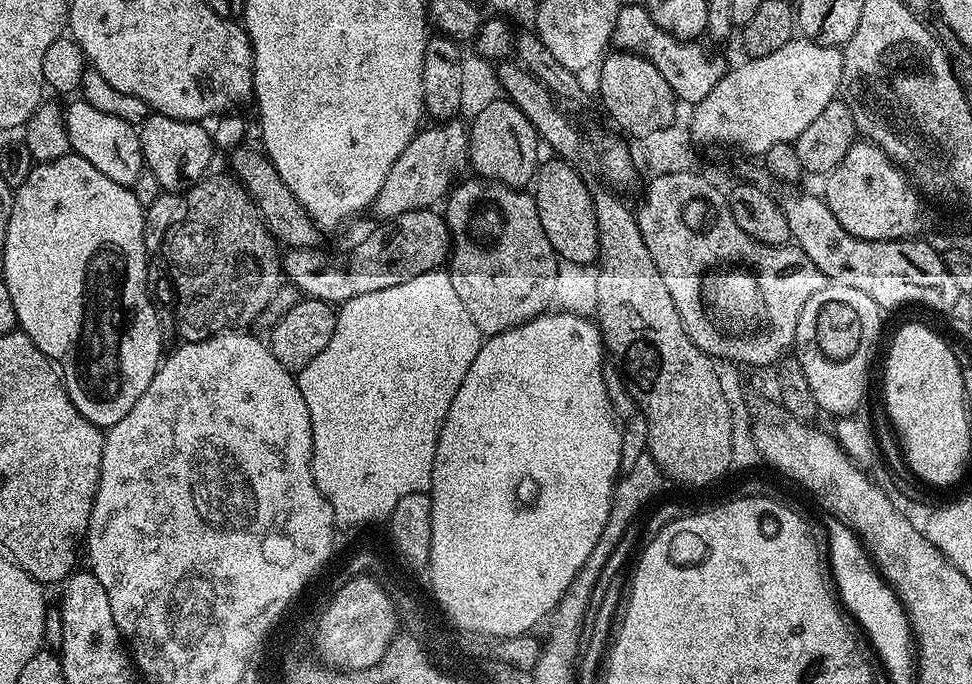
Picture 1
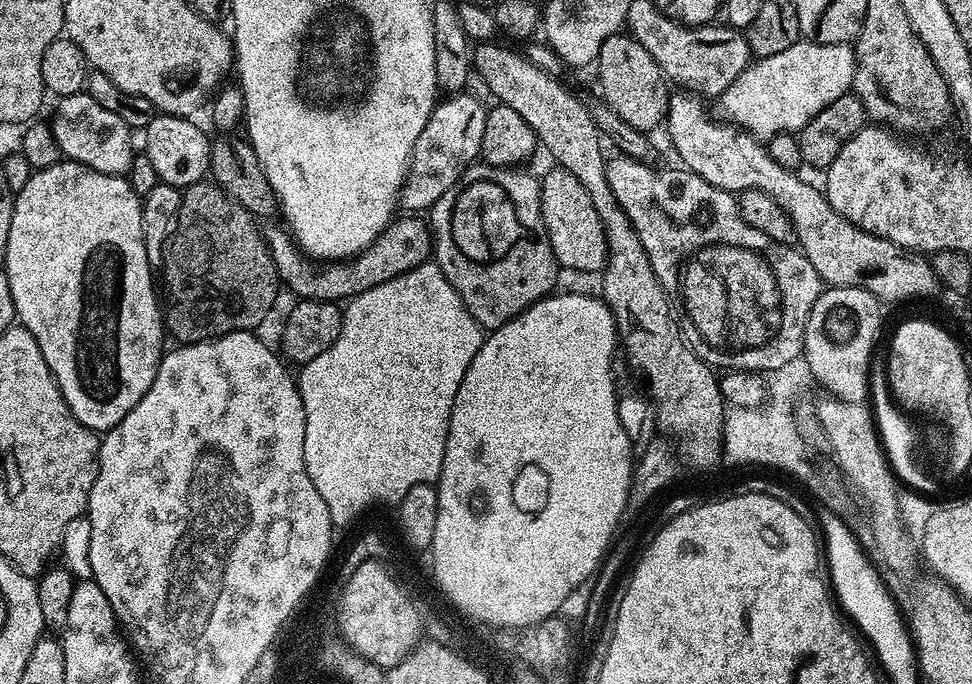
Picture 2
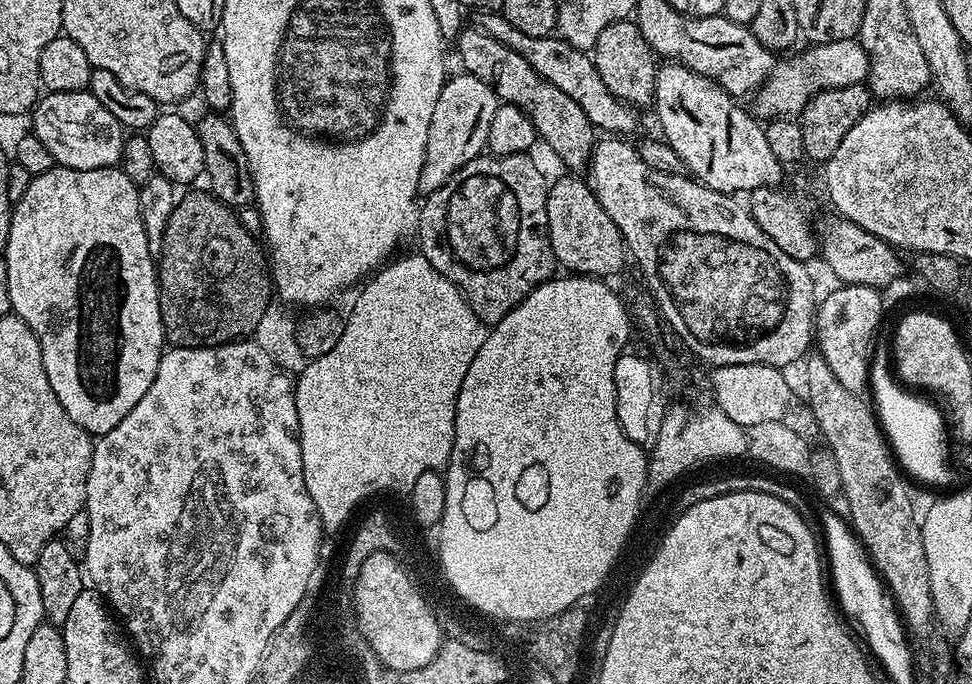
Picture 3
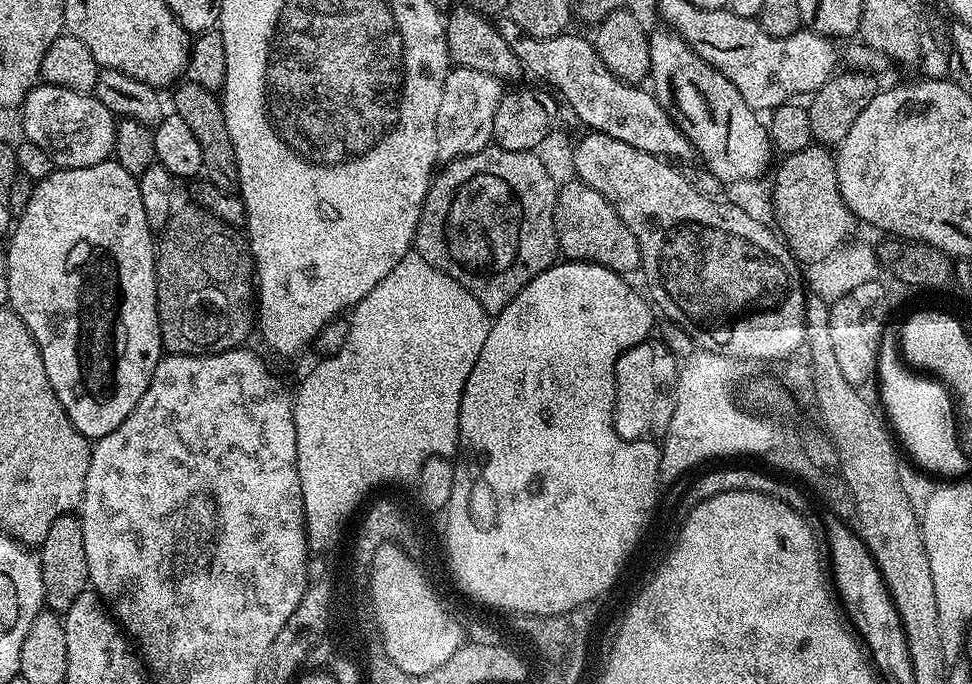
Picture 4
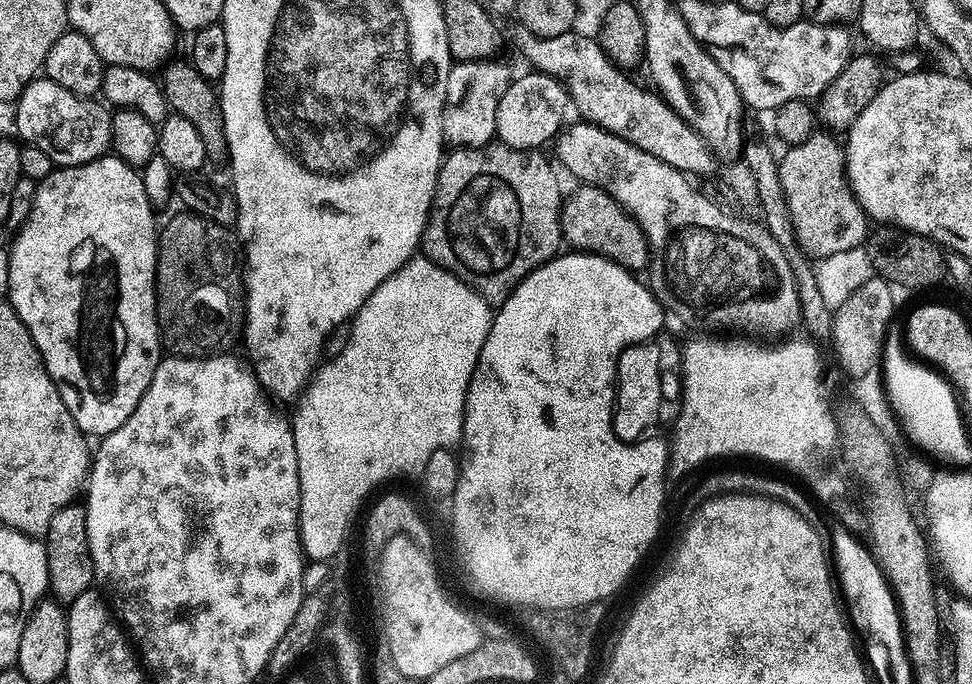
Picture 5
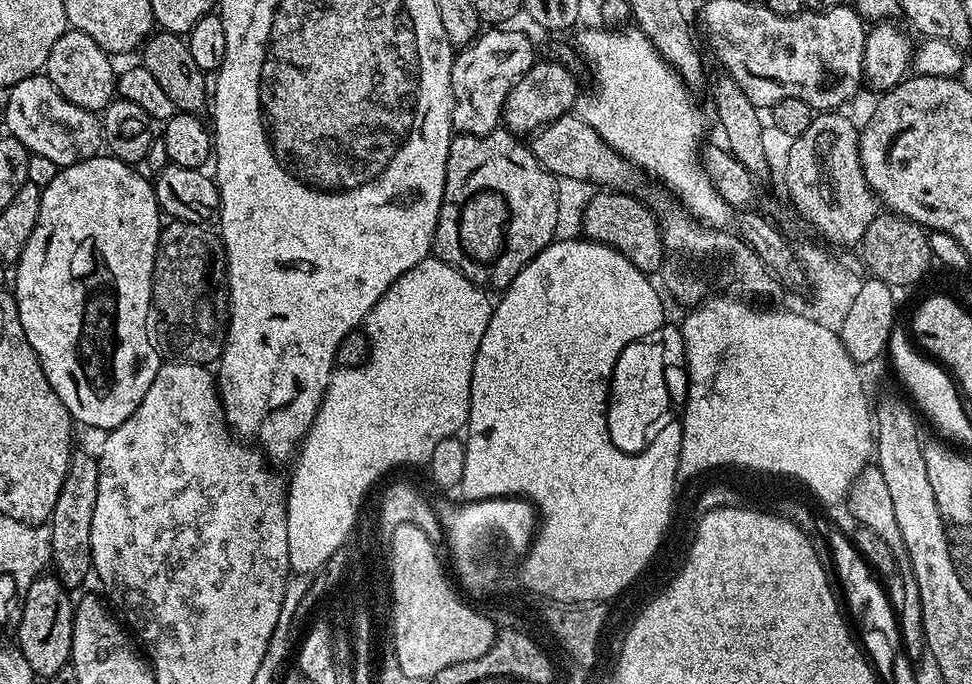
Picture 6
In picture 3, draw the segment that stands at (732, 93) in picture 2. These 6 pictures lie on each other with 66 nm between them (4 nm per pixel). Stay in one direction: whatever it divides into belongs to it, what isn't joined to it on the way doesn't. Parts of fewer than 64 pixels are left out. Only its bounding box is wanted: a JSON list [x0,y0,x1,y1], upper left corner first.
[754,39,870,118]

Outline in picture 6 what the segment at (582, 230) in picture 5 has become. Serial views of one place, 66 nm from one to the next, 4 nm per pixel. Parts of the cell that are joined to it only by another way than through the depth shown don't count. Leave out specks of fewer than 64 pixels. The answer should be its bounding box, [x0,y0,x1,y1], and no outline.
[584,190,664,274]

